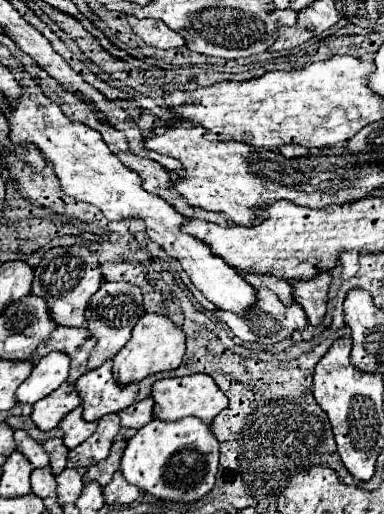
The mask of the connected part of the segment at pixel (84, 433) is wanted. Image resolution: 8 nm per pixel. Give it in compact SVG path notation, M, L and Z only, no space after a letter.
M76 407L74 411L70 411L62 423L60 429L64 431L64 445L68 449L78 447L82 441L86 441L94 431L96 431L98 423L88 423L82 419L82 407Z

